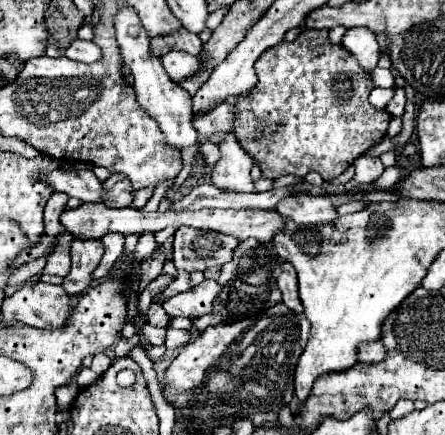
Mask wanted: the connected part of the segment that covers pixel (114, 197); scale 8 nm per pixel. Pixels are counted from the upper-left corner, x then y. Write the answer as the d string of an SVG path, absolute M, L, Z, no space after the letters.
M112 173L106 181L106 195L108 199L104 201L108 207L126 207L132 205L134 199L134 187L130 183L130 179L124 173Z

